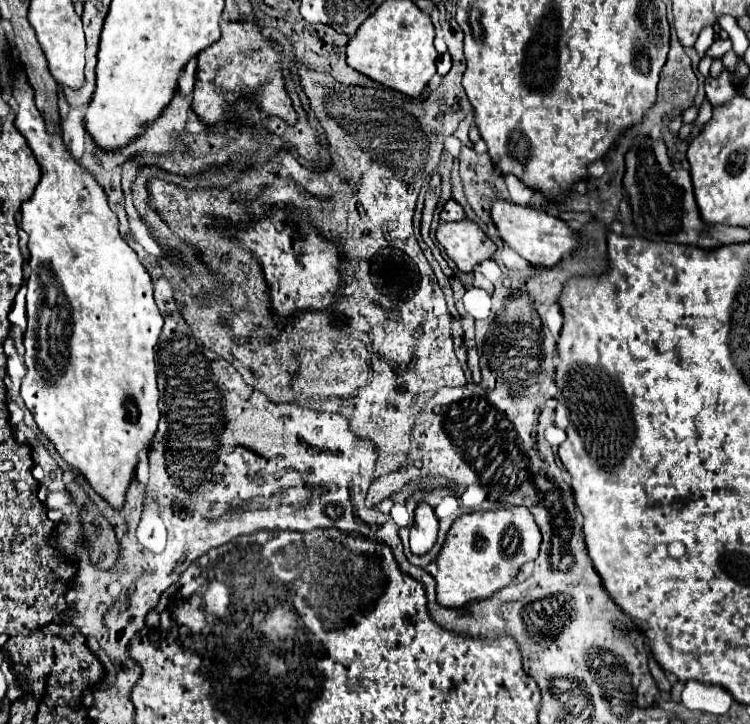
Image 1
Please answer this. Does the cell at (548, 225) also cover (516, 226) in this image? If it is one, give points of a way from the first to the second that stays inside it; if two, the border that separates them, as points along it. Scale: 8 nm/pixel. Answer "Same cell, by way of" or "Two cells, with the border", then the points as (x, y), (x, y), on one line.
Same cell, by way of (530, 231)

